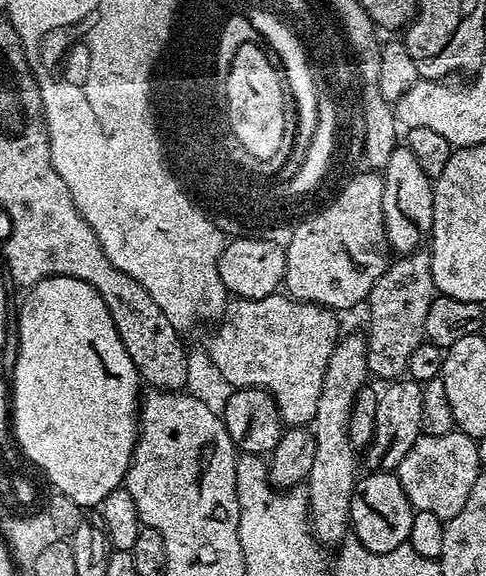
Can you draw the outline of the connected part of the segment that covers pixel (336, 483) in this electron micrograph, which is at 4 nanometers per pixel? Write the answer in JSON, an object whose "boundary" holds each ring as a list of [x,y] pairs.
{"boundary":[[[363,334],[348,335],[337,342],[326,369],[326,381],[322,381],[322,392],[318,399],[318,410],[312,422],[315,437],[314,462],[306,480],[309,505],[309,522],[313,535],[324,545],[339,544],[350,527],[350,501],[356,487],[358,472],[358,449],[350,441],[350,413],[353,412],[357,393],[365,390],[368,369],[368,345]]]}

